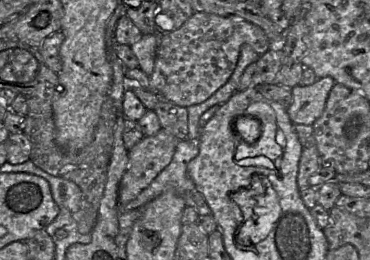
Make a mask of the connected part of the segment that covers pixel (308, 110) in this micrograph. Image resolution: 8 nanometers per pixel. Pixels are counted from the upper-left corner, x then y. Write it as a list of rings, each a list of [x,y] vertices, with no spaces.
[[[326,76],[308,86],[293,87],[292,101],[287,108],[291,122],[294,125],[313,125],[322,115],[328,95],[335,84],[333,78]]]

